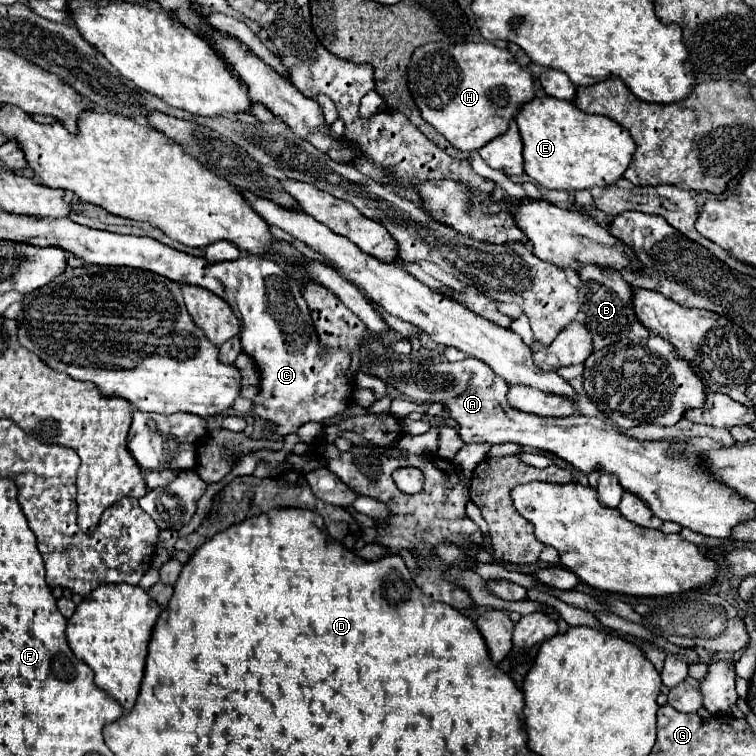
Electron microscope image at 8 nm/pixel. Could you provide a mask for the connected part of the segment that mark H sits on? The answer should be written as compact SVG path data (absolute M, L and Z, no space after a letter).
M428 43L420 47L408 65L408 87L422 113L422 117L436 127L456 149L478 151L498 135L510 129L510 121L516 117L518 107L534 99L534 81L524 71L508 49L500 49L492 43Z

